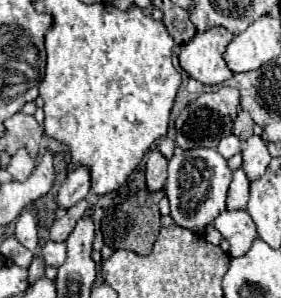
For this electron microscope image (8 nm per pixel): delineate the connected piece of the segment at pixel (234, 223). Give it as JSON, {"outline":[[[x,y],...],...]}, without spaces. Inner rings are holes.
{"outline":[[[238,209],[238,211],[222,211],[214,227],[222,233],[222,237],[230,243],[230,257],[242,257],[248,253],[252,241],[258,237],[258,231],[254,229],[254,221],[248,215],[248,211]]]}

